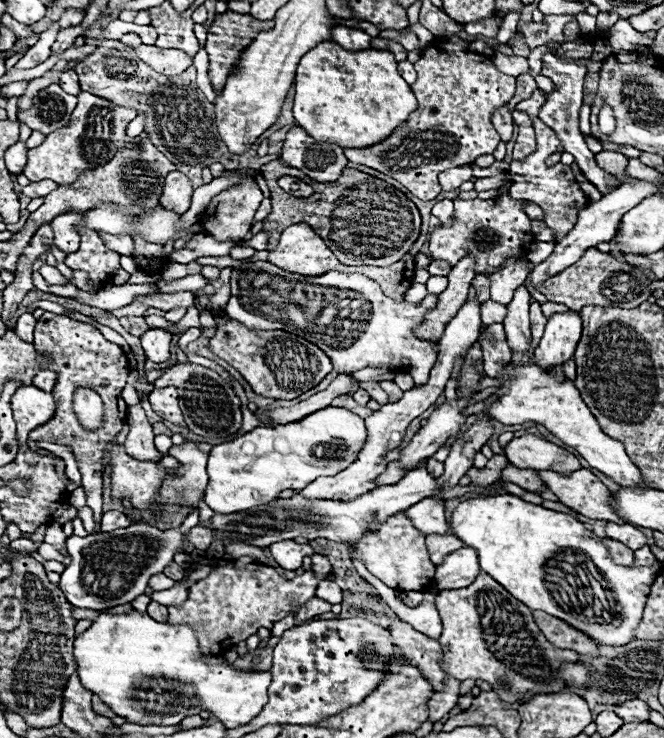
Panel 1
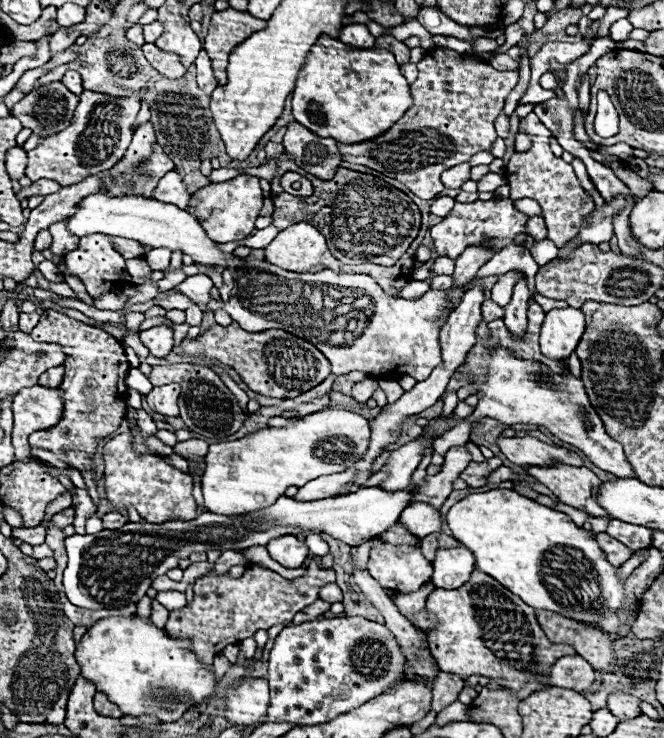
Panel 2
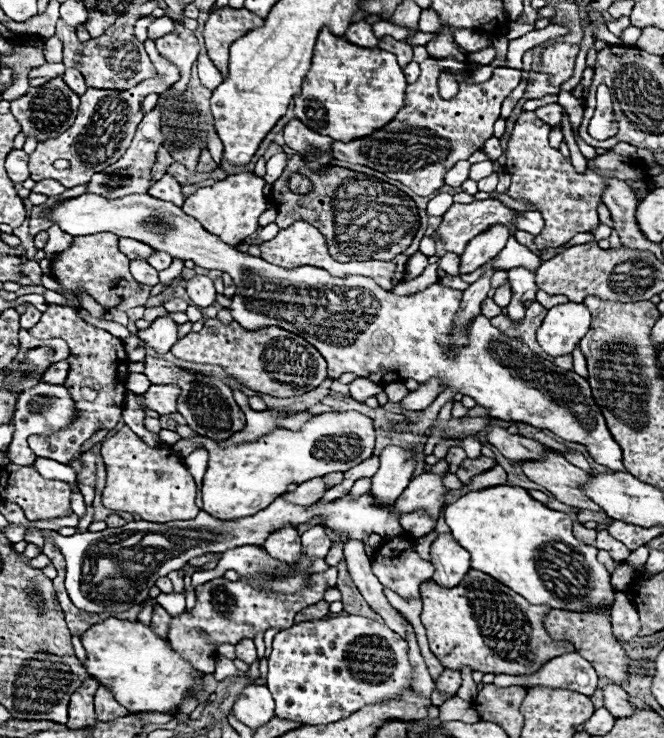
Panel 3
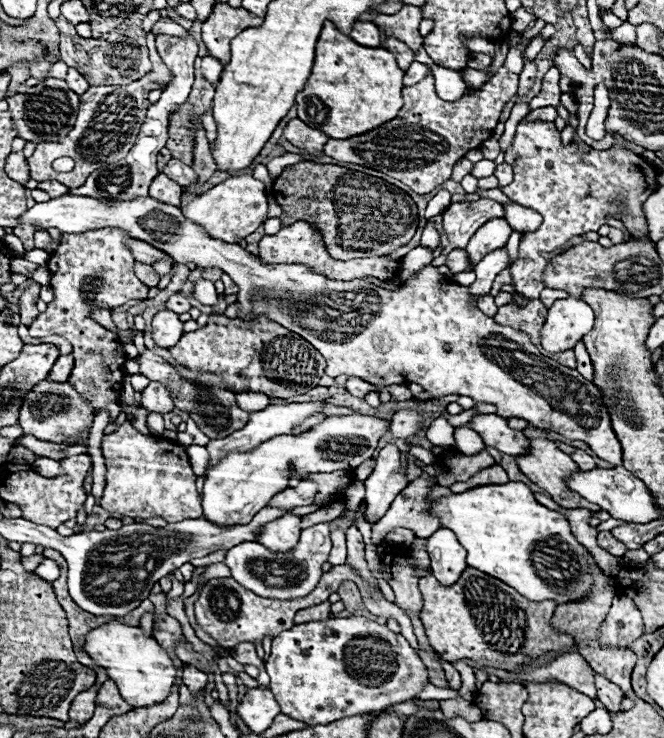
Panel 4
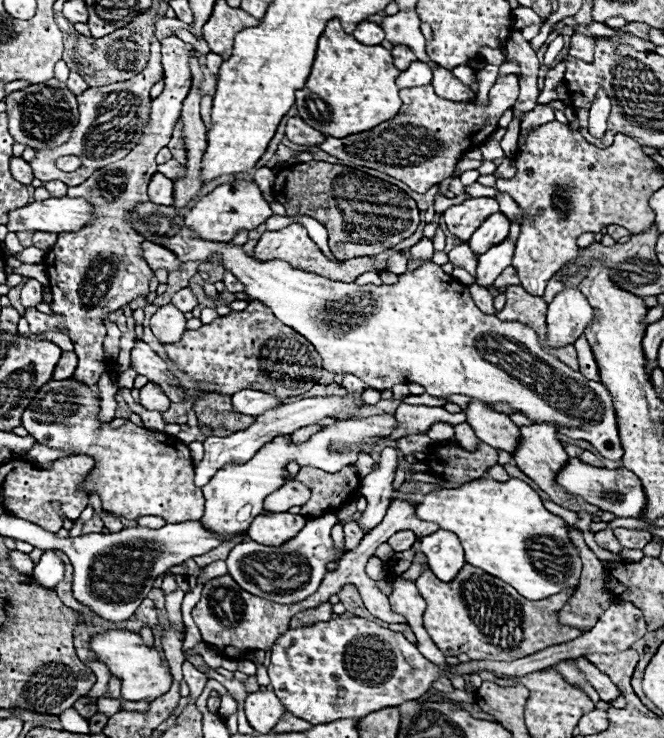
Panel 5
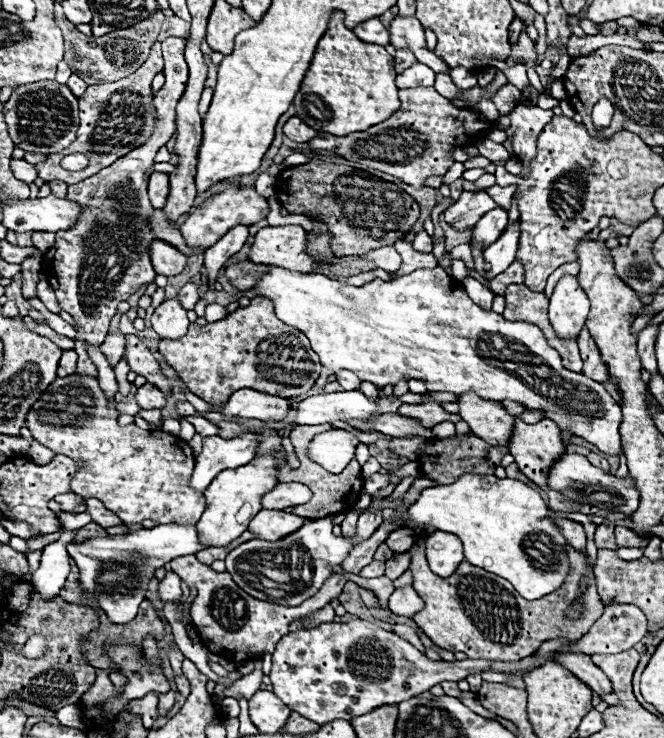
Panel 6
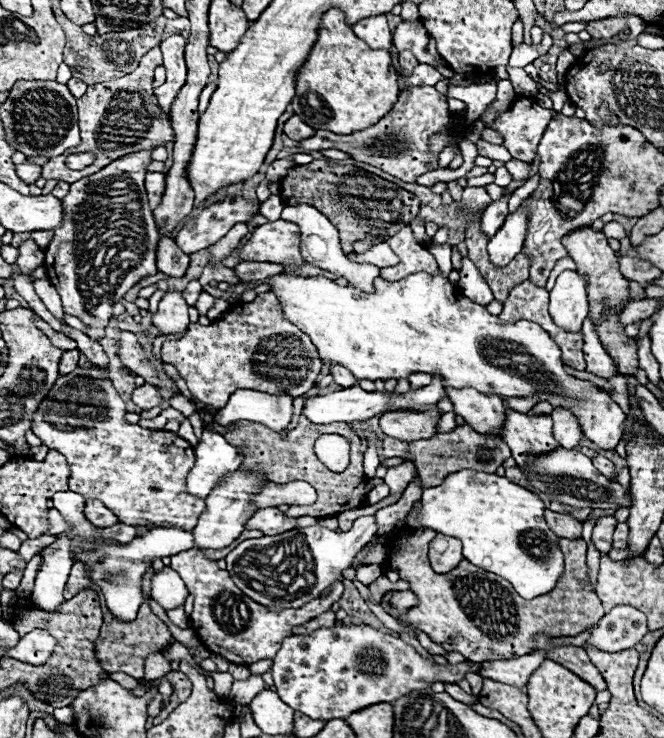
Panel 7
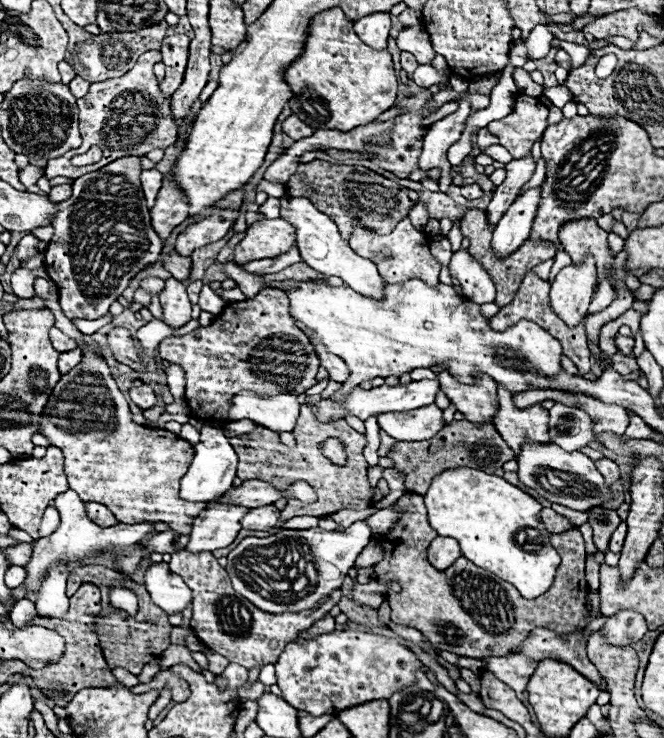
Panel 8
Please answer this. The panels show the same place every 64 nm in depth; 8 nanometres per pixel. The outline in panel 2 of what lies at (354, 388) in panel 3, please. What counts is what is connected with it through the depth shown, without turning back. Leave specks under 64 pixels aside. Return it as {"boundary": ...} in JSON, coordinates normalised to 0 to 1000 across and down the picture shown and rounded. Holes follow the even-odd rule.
{"boundary":[[[551,512],[551,515],[542,515],[530,523],[530,539],[542,547],[548,547],[554,539],[560,539],[560,534],[569,528],[569,518],[563,512]]]}

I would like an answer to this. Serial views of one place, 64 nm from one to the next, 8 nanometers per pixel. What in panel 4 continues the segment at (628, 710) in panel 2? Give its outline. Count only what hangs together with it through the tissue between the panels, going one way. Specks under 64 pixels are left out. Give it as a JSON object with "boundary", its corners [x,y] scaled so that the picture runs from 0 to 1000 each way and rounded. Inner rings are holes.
{"boundary":[[[895,913],[895,927],[901,935],[901,949],[919,962],[919,965],[934,965],[934,951],[940,946],[940,938],[922,927],[919,921],[913,921],[904,913]]]}

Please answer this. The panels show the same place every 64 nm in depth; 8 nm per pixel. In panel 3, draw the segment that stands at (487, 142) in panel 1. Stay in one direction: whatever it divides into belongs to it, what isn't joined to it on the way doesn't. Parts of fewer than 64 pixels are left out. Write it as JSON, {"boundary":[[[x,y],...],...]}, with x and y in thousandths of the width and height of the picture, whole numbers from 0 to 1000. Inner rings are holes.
{"boundary":[[[639,81],[633,87],[636,100],[623,114],[614,114],[611,144],[602,160],[593,160],[584,171],[560,179],[557,184],[527,192],[500,192],[497,209],[527,222],[545,222],[563,228],[584,241],[593,241],[630,266],[648,266],[669,252],[672,233],[693,217],[702,217],[711,206],[726,203],[729,192],[741,187],[741,171],[753,160],[753,144],[765,127],[783,114],[783,95],[744,92],[735,111],[717,114],[708,108],[705,87],[684,87],[681,81]],[[675,95],[687,100],[693,125],[681,136],[666,136],[660,127],[660,98]]]}

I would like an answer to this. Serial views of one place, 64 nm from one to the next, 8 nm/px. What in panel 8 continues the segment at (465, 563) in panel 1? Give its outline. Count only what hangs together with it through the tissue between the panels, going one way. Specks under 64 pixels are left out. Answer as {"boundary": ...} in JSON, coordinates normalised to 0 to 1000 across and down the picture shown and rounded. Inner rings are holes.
{"boundary":[[[660,726],[645,740],[645,759],[660,772],[669,772],[678,764],[684,764],[684,759],[690,759],[690,753],[693,753],[693,743],[690,743],[687,732]]]}

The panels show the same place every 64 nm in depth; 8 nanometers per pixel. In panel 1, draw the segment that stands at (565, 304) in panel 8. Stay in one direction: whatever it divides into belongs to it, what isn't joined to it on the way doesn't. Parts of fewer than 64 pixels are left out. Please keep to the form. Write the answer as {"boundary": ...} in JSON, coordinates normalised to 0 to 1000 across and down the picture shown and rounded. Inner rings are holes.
{"boundary":[[[855,420],[846,425],[831,425],[822,436],[816,461],[804,474],[807,493],[825,501],[825,496],[855,491],[864,480],[873,453],[877,453],[877,431],[870,423]]]}

